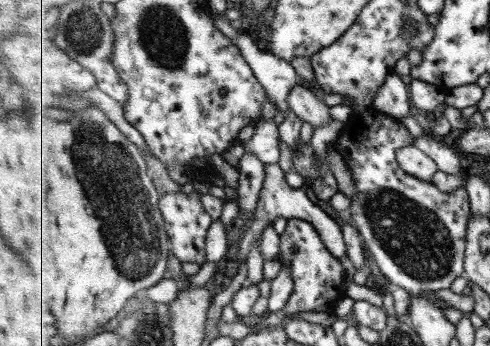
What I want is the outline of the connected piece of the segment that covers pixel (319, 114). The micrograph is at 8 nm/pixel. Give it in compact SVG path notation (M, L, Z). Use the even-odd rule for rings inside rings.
M297 85L292 90L289 95L289 106L301 120L315 128L323 126L333 119L330 107L325 104L325 100L307 87Z

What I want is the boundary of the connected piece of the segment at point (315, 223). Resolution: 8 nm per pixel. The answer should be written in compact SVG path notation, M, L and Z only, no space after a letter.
M266 164L266 177L254 215L255 217L251 227L240 242L240 261L251 252L255 240L262 240L262 234L266 229L266 226L273 223L273 220L279 218L279 216L282 216L287 220L297 218L307 221L315 228L315 232L318 232L321 235L323 242L337 258L343 258L343 256L348 258L343 227L340 226L341 221L333 219L333 217L327 214L321 206L313 203L313 200L309 200L307 192L301 190L300 186L293 186L289 182L286 173L283 172L283 168L277 164Z

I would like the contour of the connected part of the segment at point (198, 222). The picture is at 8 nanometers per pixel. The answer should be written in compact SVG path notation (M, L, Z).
M181 191L162 195L160 209L166 219L166 229L172 244L171 256L177 257L181 262L195 262L197 265L205 262L206 238L209 227L213 224L213 216L209 216L209 212L203 208L198 192L185 194Z

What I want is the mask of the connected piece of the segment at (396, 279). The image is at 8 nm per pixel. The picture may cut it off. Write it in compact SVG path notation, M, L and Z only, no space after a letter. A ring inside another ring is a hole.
M375 108L354 110L354 116L343 125L333 144L342 156L357 191L355 198L348 197L351 200L348 210L353 214L354 222L379 268L392 284L400 286L408 293L426 294L447 290L457 278L465 275L467 226L473 214L465 185L459 190L455 187L453 191L443 192L432 182L421 181L401 168L396 152L412 145L414 138L411 133L399 119Z

